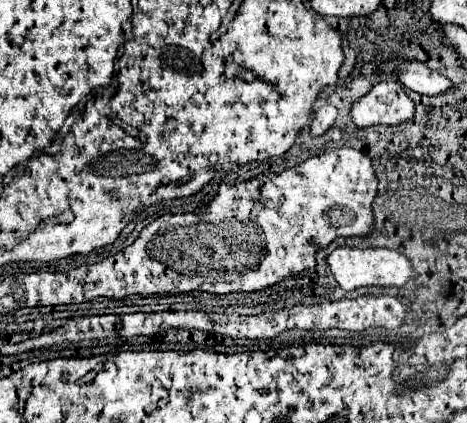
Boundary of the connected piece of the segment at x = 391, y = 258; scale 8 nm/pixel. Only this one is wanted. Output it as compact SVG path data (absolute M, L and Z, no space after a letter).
M337 247L327 257L329 269L335 275L337 283L345 291L355 291L359 287L403 287L407 281L415 277L415 271L409 259L393 249L351 249L351 247Z

